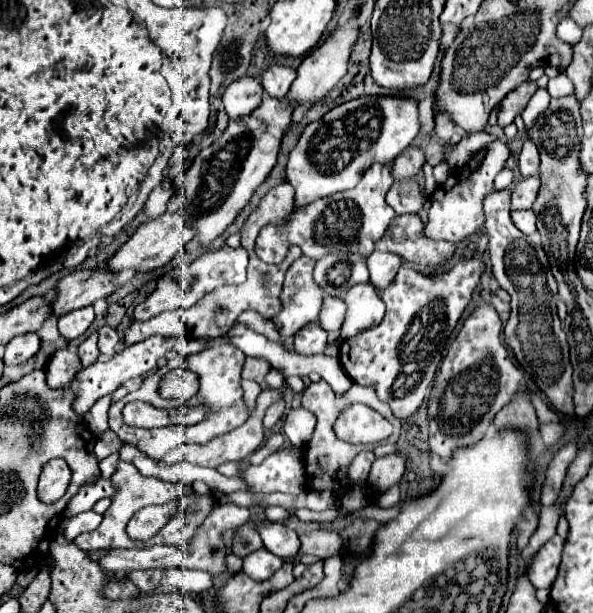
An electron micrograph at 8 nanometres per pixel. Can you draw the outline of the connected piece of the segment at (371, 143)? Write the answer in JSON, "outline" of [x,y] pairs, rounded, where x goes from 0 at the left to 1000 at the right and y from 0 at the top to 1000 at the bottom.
{"outline":[[[605,158],[562,175],[538,197],[528,197],[514,207],[501,240],[487,253],[484,295],[497,308],[497,338],[514,338],[541,321],[595,308],[629,266],[663,266],[663,259],[700,230],[707,210],[710,201],[703,191],[703,168],[693,158]]]}

